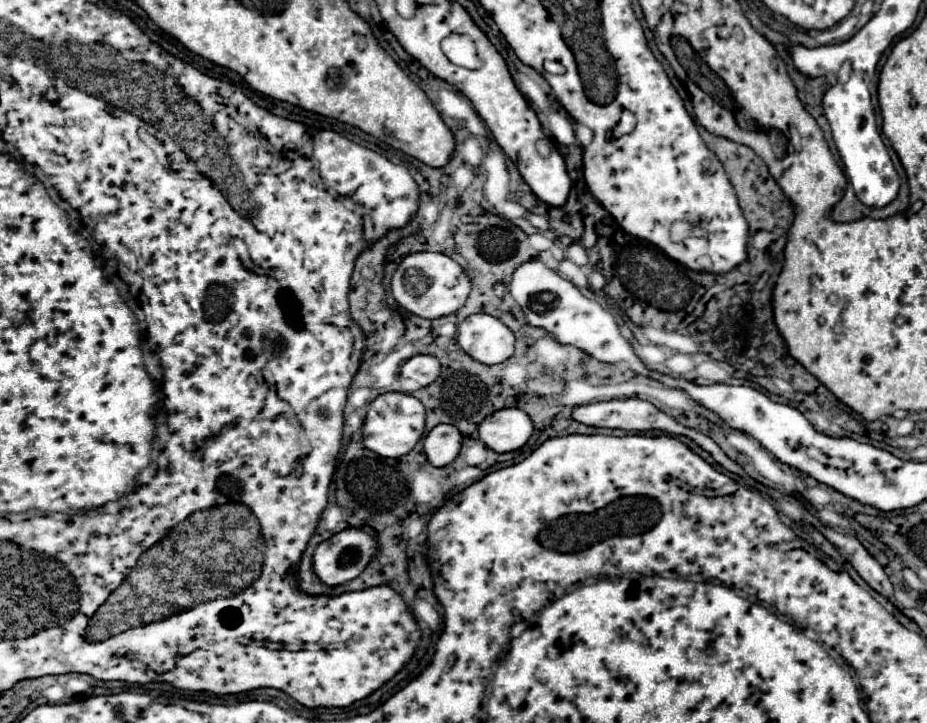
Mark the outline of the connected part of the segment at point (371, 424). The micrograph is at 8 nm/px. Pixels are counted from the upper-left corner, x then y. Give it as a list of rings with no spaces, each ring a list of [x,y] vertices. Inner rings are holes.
[[[383,393],[367,405],[367,417],[363,423],[363,443],[381,457],[407,455],[425,431],[425,407],[417,397],[407,393]]]

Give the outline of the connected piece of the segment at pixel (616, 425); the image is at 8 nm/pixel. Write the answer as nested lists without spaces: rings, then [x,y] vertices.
[[[615,399],[615,401],[603,401],[603,403],[589,403],[589,405],[581,405],[573,411],[573,419],[579,421],[579,423],[585,423],[585,425],[591,425],[591,427],[611,427],[611,429],[623,429],[623,431],[665,431],[665,433],[671,433],[671,435],[685,435],[689,437],[693,443],[697,443],[701,449],[709,451],[711,457],[721,465],[725,467],[727,471],[735,473],[735,475],[741,475],[745,477],[745,471],[743,467],[739,467],[735,461],[731,461],[721,449],[719,445],[709,439],[707,435],[691,429],[691,427],[685,427],[681,423],[677,423],[673,417],[665,415],[663,411],[659,411],[655,405],[651,405],[649,401],[641,401],[641,399]]]

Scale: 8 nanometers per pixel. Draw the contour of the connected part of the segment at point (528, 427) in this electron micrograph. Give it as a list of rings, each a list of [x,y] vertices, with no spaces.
[[[511,407],[511,409],[499,409],[497,413],[485,417],[479,435],[481,441],[495,453],[507,453],[521,449],[533,435],[533,431],[535,427],[529,415],[521,409]]]

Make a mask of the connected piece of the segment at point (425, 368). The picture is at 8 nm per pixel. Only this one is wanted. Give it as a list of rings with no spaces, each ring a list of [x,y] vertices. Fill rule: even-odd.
[[[415,355],[401,367],[403,377],[415,379],[421,387],[431,385],[441,373],[441,363],[433,355]]]

